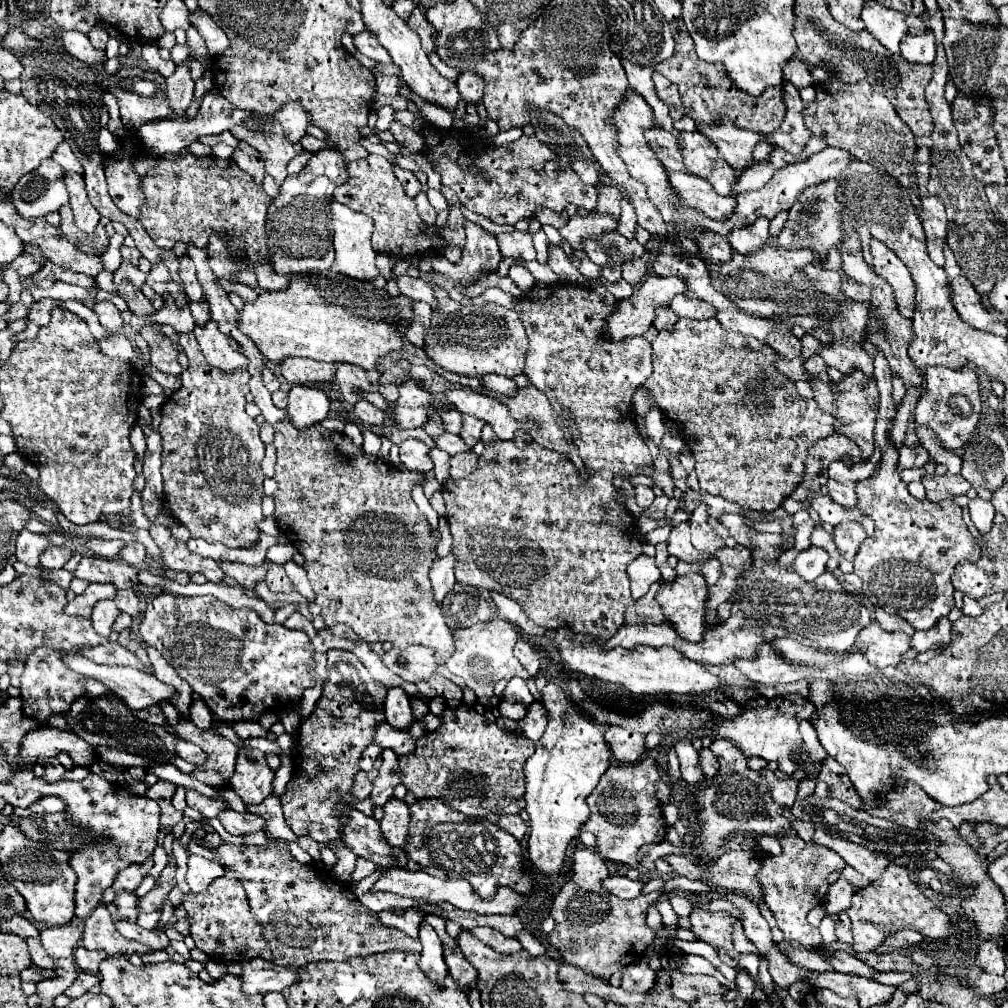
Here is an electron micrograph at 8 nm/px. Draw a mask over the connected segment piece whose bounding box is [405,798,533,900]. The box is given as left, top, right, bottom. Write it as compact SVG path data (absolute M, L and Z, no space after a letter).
M437 798L417 800L411 806L409 844L405 852L423 868L435 866L445 870L449 878L465 878L473 886L473 892L487 900L493 898L501 886L519 894L527 894L533 888L531 872L527 874L523 870L521 844L509 836L509 832L497 828L497 824L489 824L487 818L465 816Z

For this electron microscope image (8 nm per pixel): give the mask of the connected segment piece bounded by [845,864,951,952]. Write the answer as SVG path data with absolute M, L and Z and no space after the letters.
M889 864L879 880L857 890L851 898L851 908L847 908L845 914L851 920L851 932L855 938L853 950L857 952L869 952L871 948L877 948L893 932L903 928L915 930L931 940L943 940L951 936L951 922L947 914L935 908L933 902L919 890L919 886L911 882L907 868L895 864Z

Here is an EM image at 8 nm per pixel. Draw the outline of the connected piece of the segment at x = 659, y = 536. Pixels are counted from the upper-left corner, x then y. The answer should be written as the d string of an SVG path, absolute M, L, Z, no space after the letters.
M664 526L650 531L649 533L646 534L646 537L652 544L656 545L659 542L667 541L670 531L671 531L670 526Z

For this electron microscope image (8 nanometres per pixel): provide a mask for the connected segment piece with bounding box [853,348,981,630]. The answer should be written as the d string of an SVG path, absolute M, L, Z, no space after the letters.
M877 348L875 378L881 402L875 424L875 444L881 448L883 456L879 472L857 482L857 504L861 512L873 518L875 534L861 544L853 560L853 572L863 580L861 590L875 606L883 608L887 614L905 618L915 630L929 630L955 606L951 574L957 562L979 560L981 546L965 526L959 504L953 500L917 500L909 494L907 484L895 470L899 452L887 442L887 430L895 416L891 376L893 370L889 370L885 354Z

